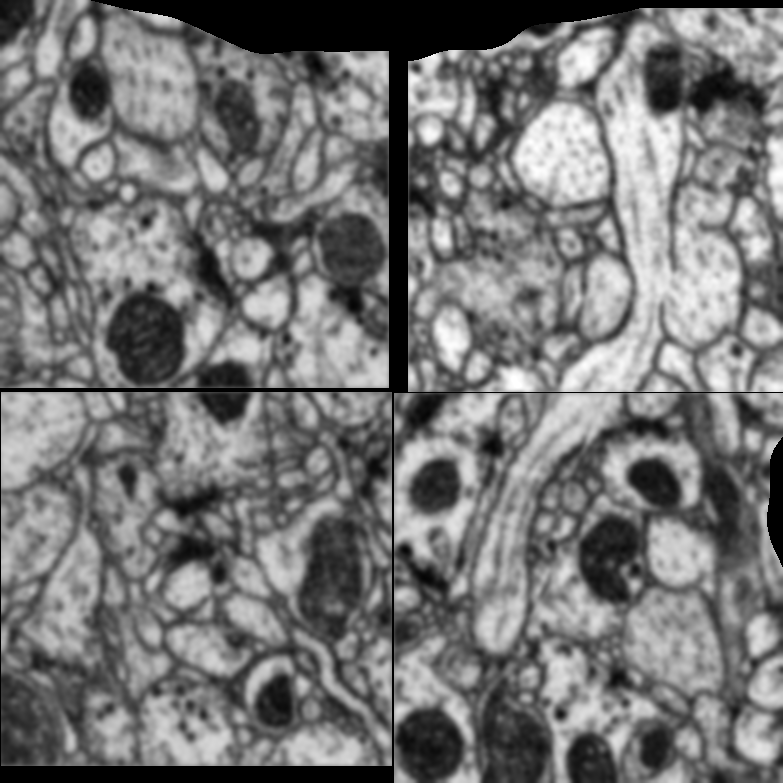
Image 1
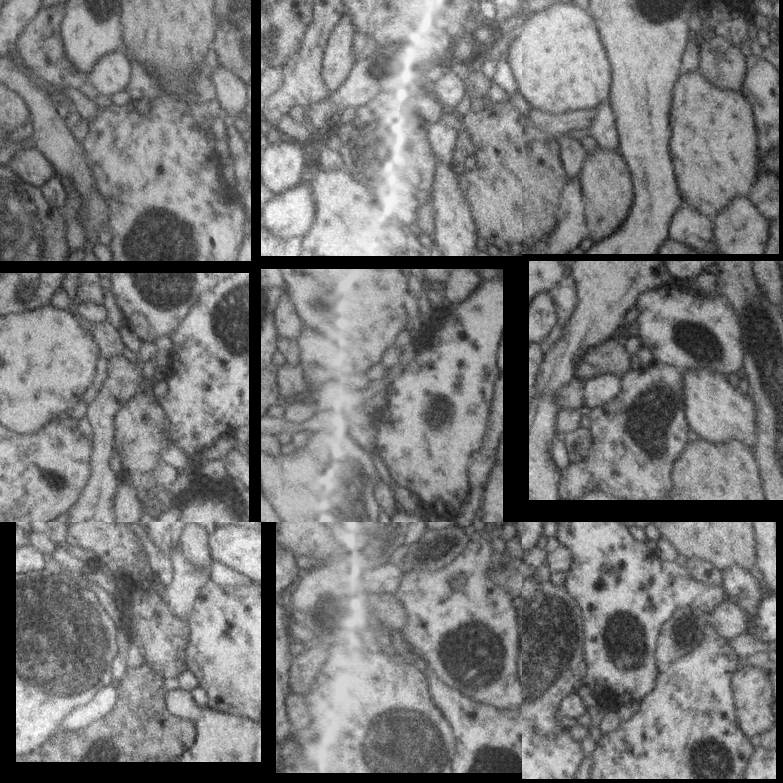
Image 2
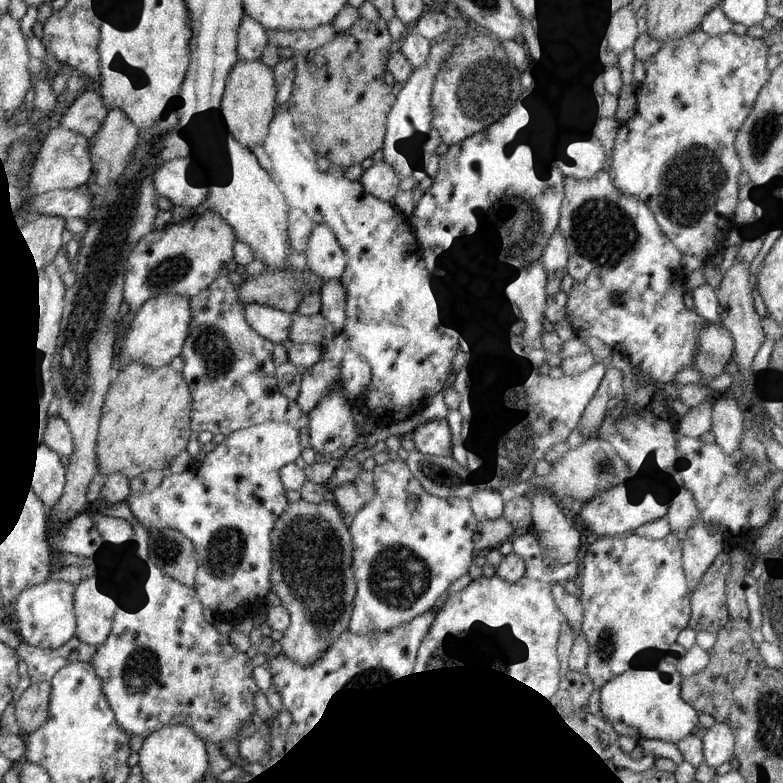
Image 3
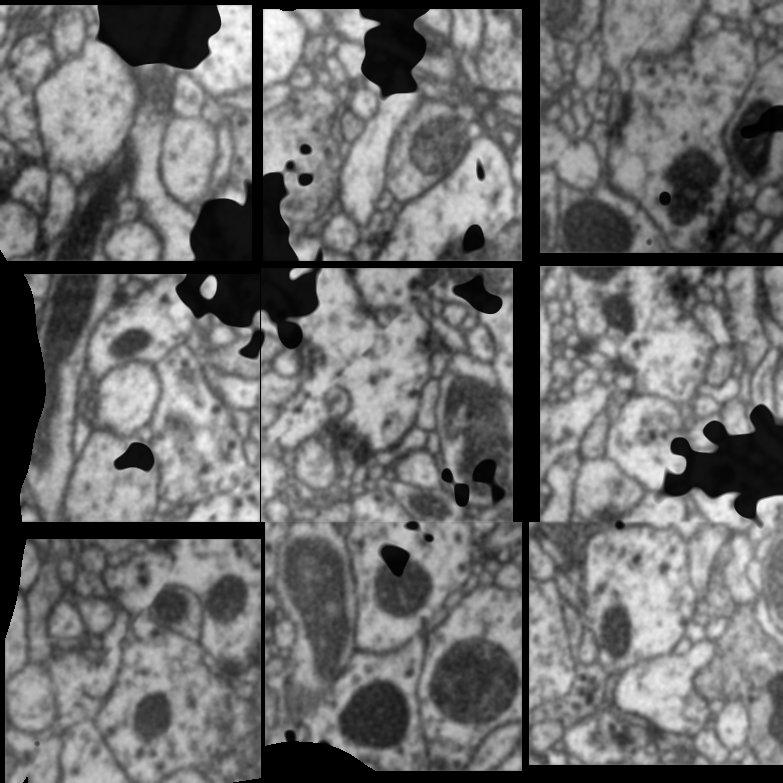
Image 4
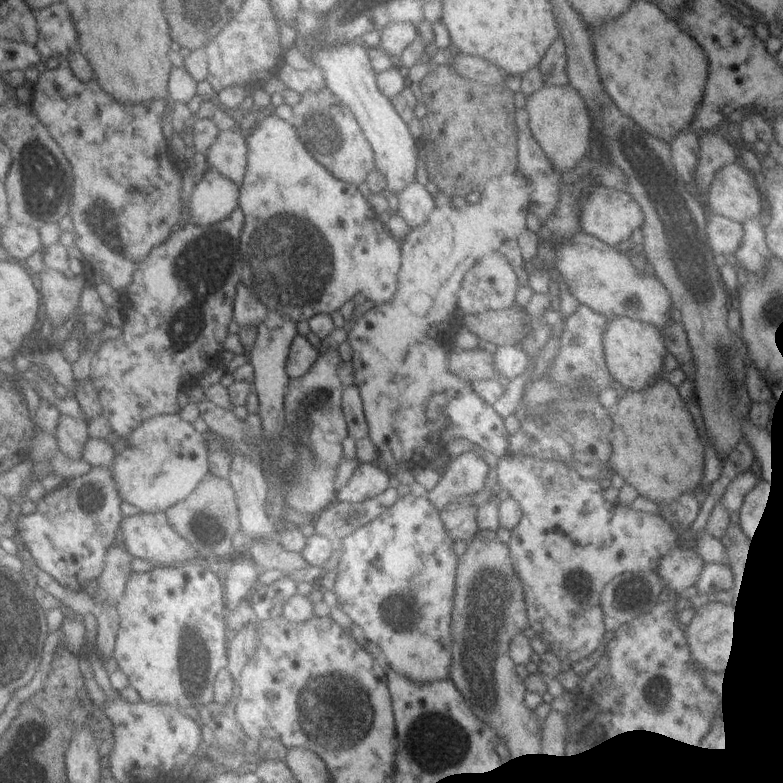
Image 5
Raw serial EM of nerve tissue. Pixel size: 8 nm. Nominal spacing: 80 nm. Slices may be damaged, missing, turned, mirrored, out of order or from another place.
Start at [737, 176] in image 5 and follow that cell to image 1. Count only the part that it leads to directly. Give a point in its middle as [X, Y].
[782, 384]

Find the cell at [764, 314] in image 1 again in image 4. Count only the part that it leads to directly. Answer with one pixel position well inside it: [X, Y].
[33, 186]

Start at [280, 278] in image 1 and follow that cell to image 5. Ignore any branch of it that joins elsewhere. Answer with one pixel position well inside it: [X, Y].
[213, 198]

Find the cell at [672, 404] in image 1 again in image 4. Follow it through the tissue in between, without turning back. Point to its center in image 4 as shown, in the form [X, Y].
[136, 246]

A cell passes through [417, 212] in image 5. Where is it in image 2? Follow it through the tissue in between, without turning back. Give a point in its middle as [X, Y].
[461, 281]

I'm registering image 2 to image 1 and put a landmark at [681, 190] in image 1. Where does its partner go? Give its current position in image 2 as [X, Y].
[681, 94]

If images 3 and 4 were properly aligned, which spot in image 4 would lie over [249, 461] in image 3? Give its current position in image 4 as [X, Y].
[240, 507]

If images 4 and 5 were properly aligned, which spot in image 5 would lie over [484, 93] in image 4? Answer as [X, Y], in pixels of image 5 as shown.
[270, 79]

